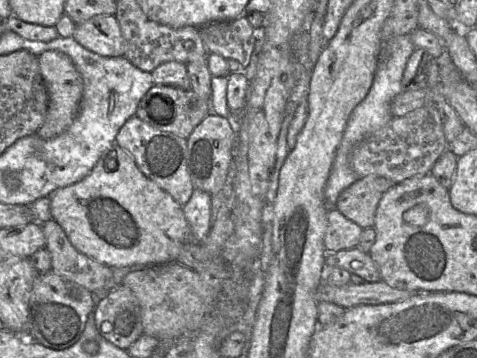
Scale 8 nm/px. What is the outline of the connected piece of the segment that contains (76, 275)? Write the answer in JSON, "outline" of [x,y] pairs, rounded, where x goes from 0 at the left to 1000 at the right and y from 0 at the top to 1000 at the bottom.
{"outline":[[[115,615],[96,617],[86,626],[86,637],[113,763],[174,799],[195,824],[231,816],[245,799],[235,779],[237,751],[166,704]]]}

